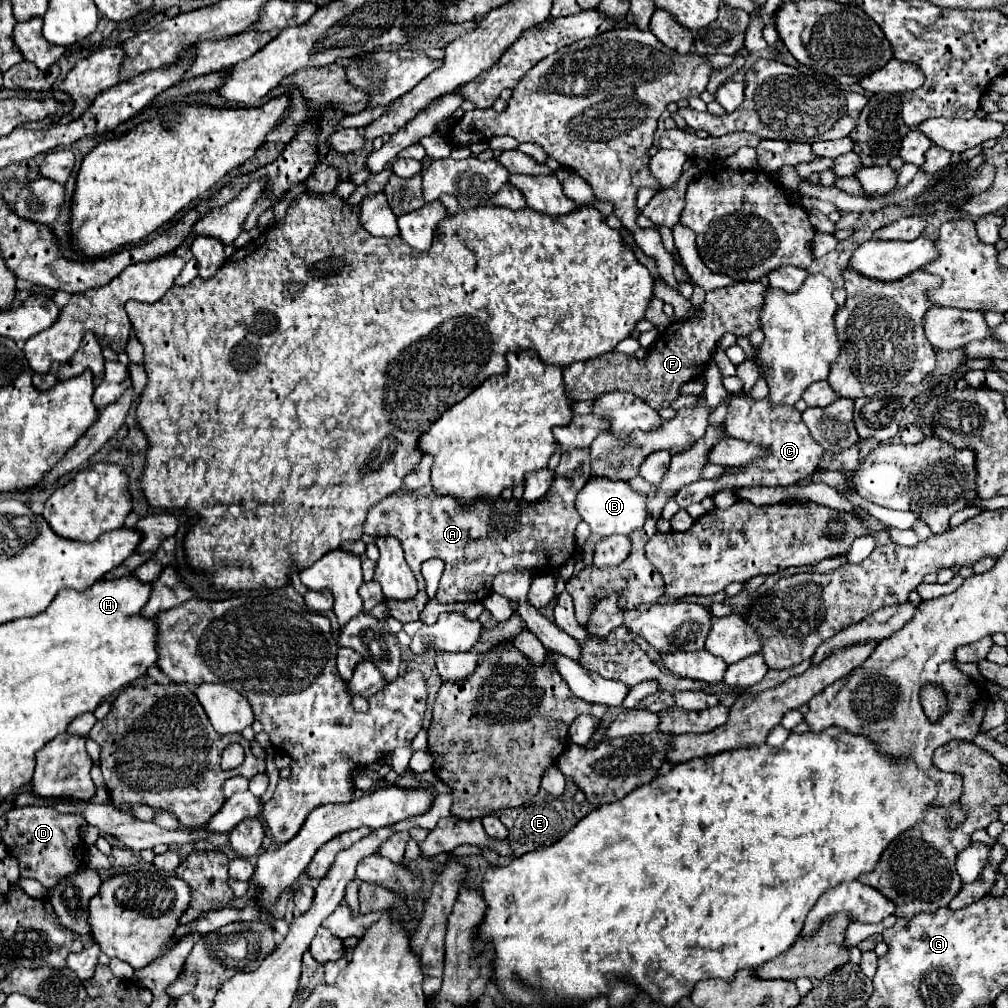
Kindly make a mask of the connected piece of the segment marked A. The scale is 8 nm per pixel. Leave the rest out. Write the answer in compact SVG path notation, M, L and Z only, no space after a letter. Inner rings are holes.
M573 448L563 452L555 474L563 482L555 482L549 492L549 522L545 506L525 500L491 500L491 508L497 504L505 504L509 508L489 512L489 520L481 520L481 508L475 506L469 508L469 512L461 512L451 496L433 496L429 486L417 492L397 490L393 496L387 496L381 500L381 504L371 508L365 522L365 532L375 536L395 536L403 544L409 566L419 582L419 594L413 600L389 602L389 614L403 624L419 618L423 606L429 602L425 580L421 576L421 564L429 558L441 558L445 562L439 590L435 594L437 602L441 604L481 602L485 596L489 596L491 582L499 572L535 568L537 572L551 574L559 570L559 566L575 552L575 526L581 522L581 516L575 510L573 500L591 476L589 450ZM539 508L545 510L541 512Z

